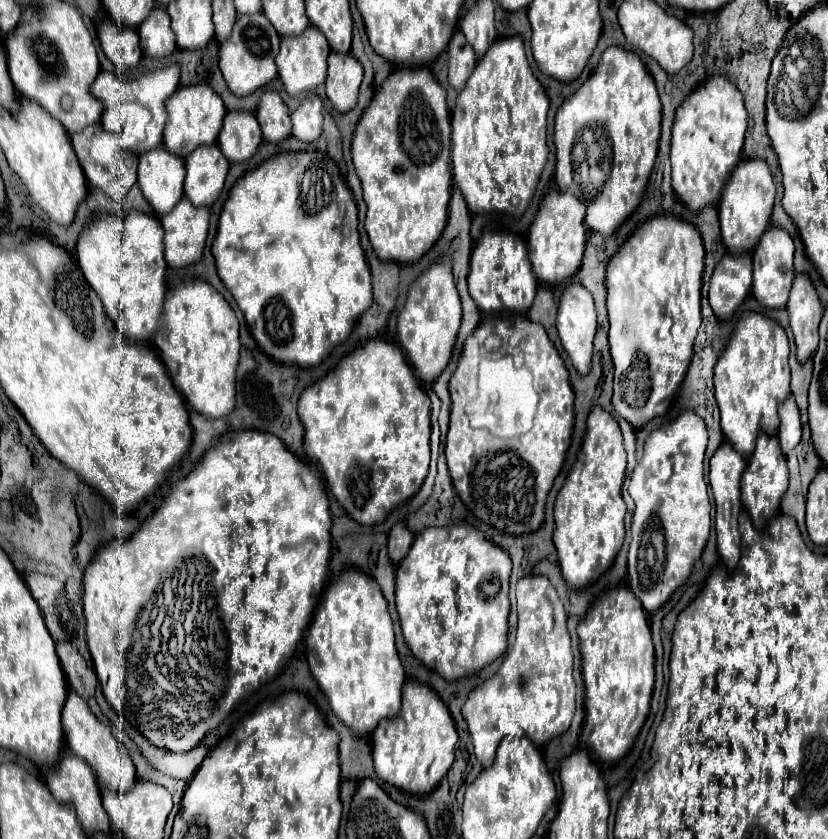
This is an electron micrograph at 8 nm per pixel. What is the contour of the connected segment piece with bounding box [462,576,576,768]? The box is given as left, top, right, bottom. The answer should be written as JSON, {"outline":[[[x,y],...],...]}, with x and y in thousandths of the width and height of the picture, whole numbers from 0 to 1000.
{"outline":[[[633,687],[623,698],[623,715],[626,715],[626,751],[621,770],[616,772],[601,801],[585,815],[575,818],[565,827],[565,834],[558,844],[558,853],[563,858],[565,875],[570,880],[572,901],[582,911],[582,915],[589,915],[594,911],[604,880],[611,877],[616,868],[628,868],[643,882],[645,889],[657,889],[667,880],[681,875],[688,868],[693,853],[696,815],[691,808],[691,770],[684,749],[684,729],[671,710],[671,703],[667,701],[659,687]]]}

